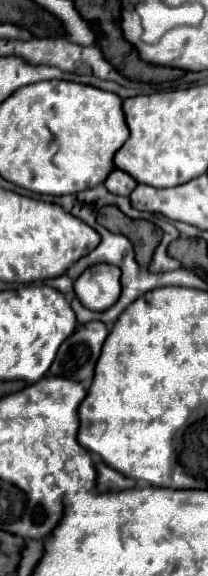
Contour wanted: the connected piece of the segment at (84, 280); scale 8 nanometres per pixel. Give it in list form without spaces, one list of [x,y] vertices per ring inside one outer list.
[[[95,264],[75,280],[75,294],[89,310],[109,310],[121,294],[121,270],[111,264]]]

